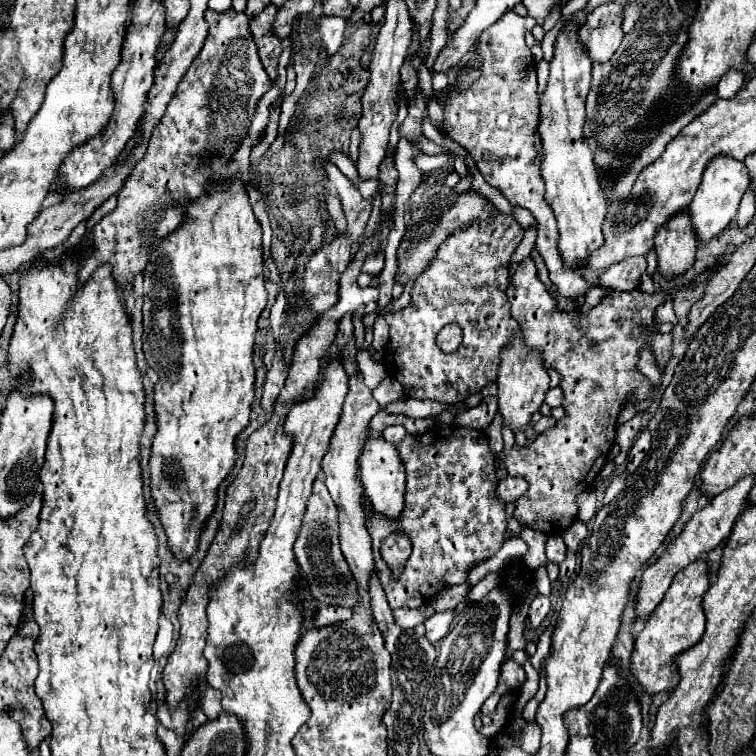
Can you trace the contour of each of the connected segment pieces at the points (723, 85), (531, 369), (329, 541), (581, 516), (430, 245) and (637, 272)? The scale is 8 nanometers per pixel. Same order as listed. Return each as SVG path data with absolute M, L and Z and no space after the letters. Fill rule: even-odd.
M739 71L725 73L725 75L721 77L719 85L717 85L717 93L719 93L719 97L727 97L727 99L731 99L731 97L741 89L743 79L745 79L745 77L743 77L743 73L739 73Z
M517 333L515 339L511 341L509 349L503 351L499 377L497 377L499 413L503 417L503 425L511 427L511 431L519 431L529 425L531 415L535 411L539 411L539 407L545 399L545 393L549 389L549 375L547 375L547 369L541 365L539 351L537 349L523 349L519 339L521 339L521 333Z
M317 477L313 483L313 493L307 503L307 511L303 515L303 525L299 537L295 541L295 557L301 565L301 573L309 585L311 595L325 605L339 607L355 607L359 603L357 581L341 555L339 549L339 527L337 527L337 507L329 497L323 477Z
M585 491L576 498L578 505L577 518L585 523L596 514L596 497L594 491Z
M439 191L435 195L431 195L425 203L421 203L421 207L417 211L413 211L411 219L407 221L407 231L403 235L401 247L397 251L397 261L399 261L399 271L397 271L397 281L401 285L405 285L407 279L417 279L419 273L431 263L437 247L457 229L471 225L475 219L481 217L489 217L493 215L497 209L479 193L475 191L467 191L463 195L439 195Z
M629 257L627 261L623 261L623 265L613 265L593 285L603 285L605 289L613 291L633 291L641 285L645 267L647 267L645 257Z

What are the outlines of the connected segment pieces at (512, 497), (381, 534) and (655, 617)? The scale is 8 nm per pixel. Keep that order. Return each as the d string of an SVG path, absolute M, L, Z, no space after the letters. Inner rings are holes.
M507 477L497 485L497 497L503 503L515 503L519 497L525 495L525 491L527 491L527 481L517 477Z
M375 513L371 515L371 521L367 521L367 529L369 529L371 539L373 539L373 555L381 553L381 551L379 551L381 541L383 541L383 539L387 539L391 533L395 533L395 531L397 531L397 527L395 527L395 525L391 525L391 521L381 519L381 517L379 517L379 515L375 515Z
M695 561L677 573L673 579L669 593L663 597L661 605L653 611L653 615L645 621L643 631L635 639L635 647L631 653L629 671L633 679L643 687L647 695L669 693L679 683L679 675L673 667L673 657L691 645L699 642L705 631L706 618L703 615L703 593L709 589L707 581L707 565L705 561Z

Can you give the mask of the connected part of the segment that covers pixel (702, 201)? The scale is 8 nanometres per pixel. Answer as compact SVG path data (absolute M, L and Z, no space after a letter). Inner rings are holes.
M719 155L707 165L703 179L701 179L701 185L699 185L695 197L689 205L689 219L693 223L693 229L695 229L699 243L709 243L723 229L729 227L729 223L737 215L739 201L745 195L747 185L749 185L749 175L747 175L747 167L743 161L733 161L731 157Z

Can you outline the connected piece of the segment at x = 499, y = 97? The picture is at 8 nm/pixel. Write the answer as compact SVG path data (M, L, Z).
M509 11L483 31L469 59L473 63L481 57L483 73L465 93L451 93L449 105L445 109L445 127L447 135L469 151L489 185L497 187L509 203L531 211L537 221L535 249L541 253L547 265L551 281L557 285L563 297L577 299L581 293L587 293L591 285L587 285L575 269L567 269L559 257L559 233L555 227L555 217L543 199L543 179L539 175L539 167L533 163L533 129L537 127L539 99L535 59L525 43L525 33L531 31L535 23L537 21L533 17L521 17L515 11Z

